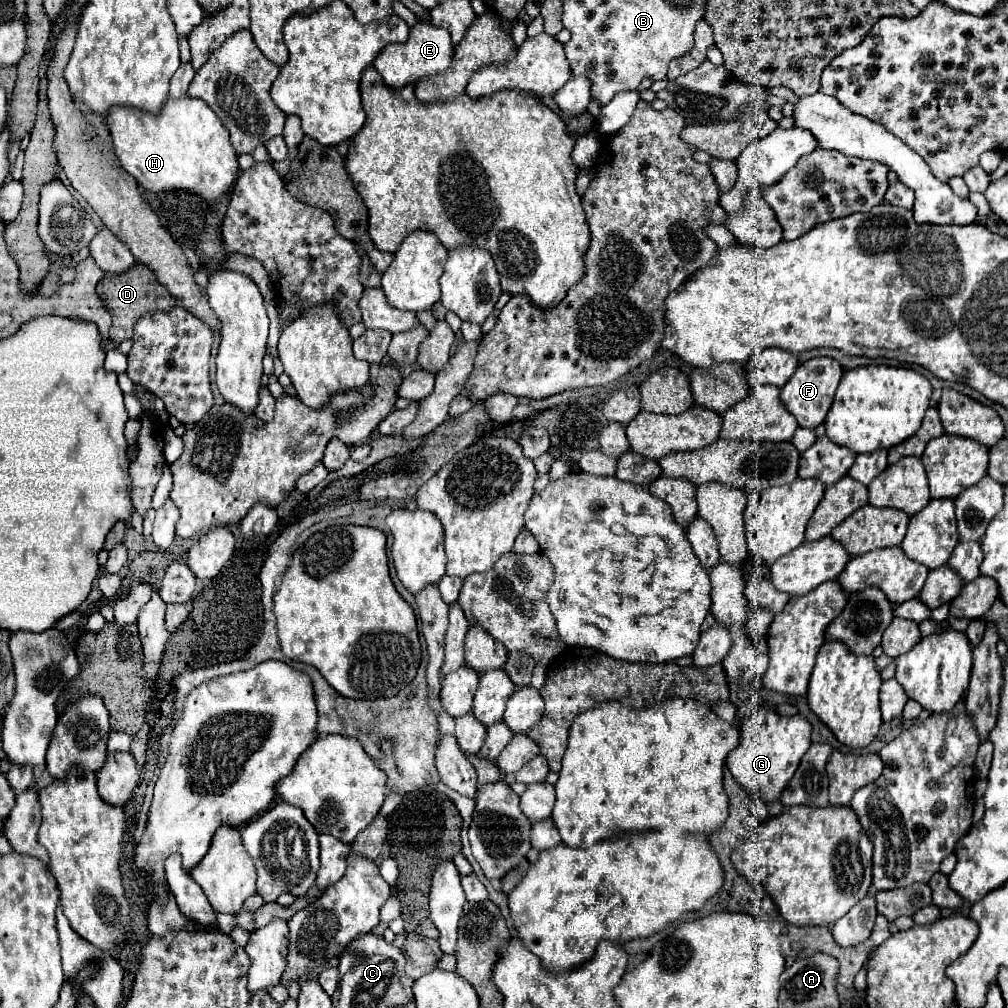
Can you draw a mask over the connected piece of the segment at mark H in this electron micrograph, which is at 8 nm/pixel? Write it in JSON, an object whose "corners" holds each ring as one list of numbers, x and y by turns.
{"corners":[[168,98,158,114,150,114,146,110,138,110,134,106,112,106,108,110,108,128,112,132,114,150,120,158,126,172,130,172,146,190,150,192,162,192,162,190,190,190,194,194,200,194,208,202,220,198,232,182,238,178,238,162,236,152,230,144,228,130,222,126,218,116,210,110,210,106,204,100,198,98]]}

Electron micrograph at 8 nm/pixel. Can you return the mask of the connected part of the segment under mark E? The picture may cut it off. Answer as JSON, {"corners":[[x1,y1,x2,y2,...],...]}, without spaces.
{"corners":[[418,20,416,26,410,28,410,36,406,42,402,44,388,44,374,60,374,68,378,70,378,74,382,76,386,86,392,88,400,88,406,84,416,84,420,78,430,76,434,72,442,72,448,68,452,58,452,40,450,40,450,32,446,32,444,28,434,26,432,22,426,20]]}

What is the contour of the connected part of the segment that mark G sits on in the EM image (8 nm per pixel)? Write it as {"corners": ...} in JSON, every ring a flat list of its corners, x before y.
{"corners":[[760,706,752,716,740,724,740,744,728,754,726,766,750,794,766,798,766,802,778,800,780,790,786,788,800,758,810,748,812,724,804,716,782,716,770,706]]}

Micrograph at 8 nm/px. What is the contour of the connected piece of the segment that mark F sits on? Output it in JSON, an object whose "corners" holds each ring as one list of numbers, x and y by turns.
{"corners":[[828,356,812,358,812,360,806,360,804,364,798,366,798,370,792,374,792,378,782,388,780,400,790,410,790,414,796,416,796,420,798,420,800,426,816,428,818,424,824,422,824,418,826,418,826,414,828,414,828,410,832,406,836,388,840,384,842,372,844,372,844,368,838,364,838,360,828,358]]}

